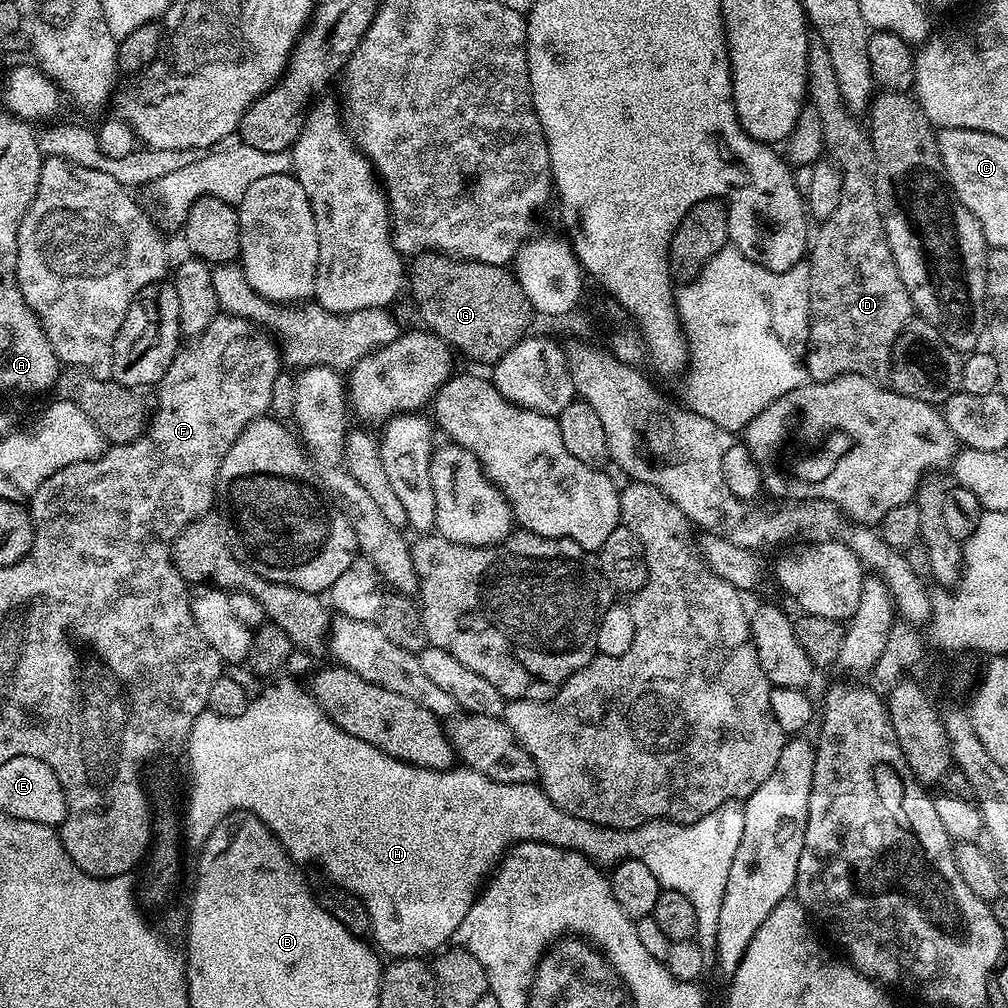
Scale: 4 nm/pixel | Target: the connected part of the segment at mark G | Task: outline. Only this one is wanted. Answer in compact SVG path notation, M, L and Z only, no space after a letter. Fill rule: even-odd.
M435 250L413 255L410 260L410 284L412 300L424 319L423 327L447 342L449 348L477 360L480 364L495 366L529 331L528 323L534 319L532 304L526 298L522 286L507 267L487 264L477 260L461 260Z

